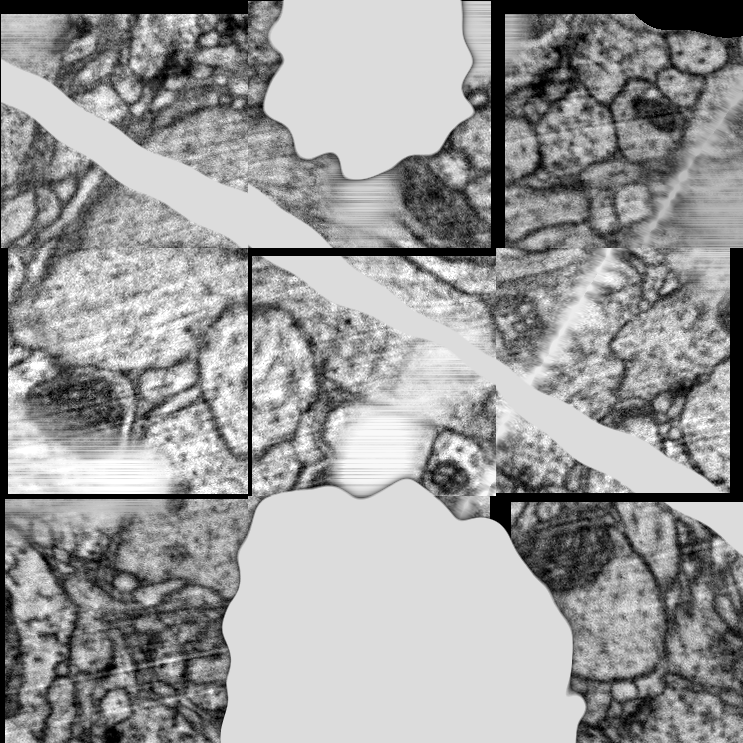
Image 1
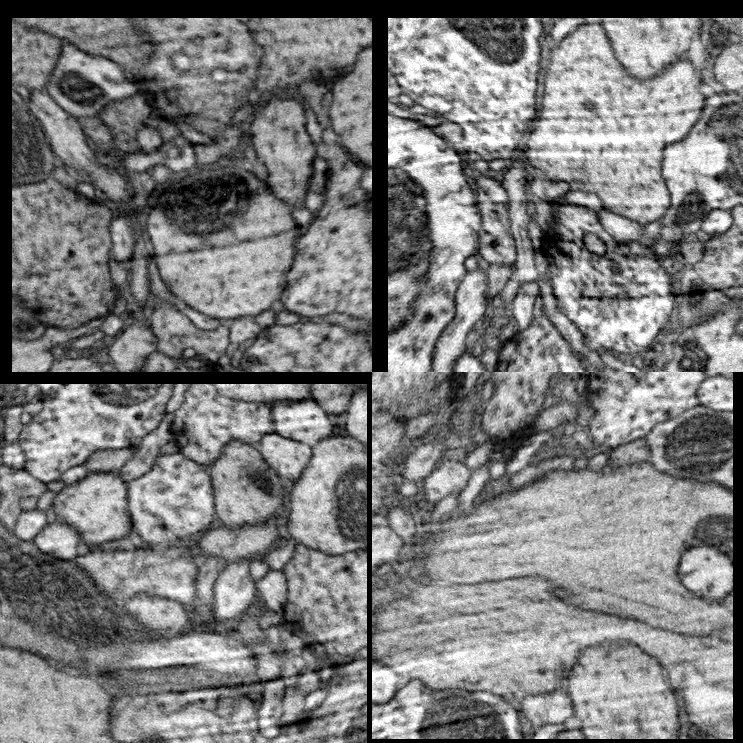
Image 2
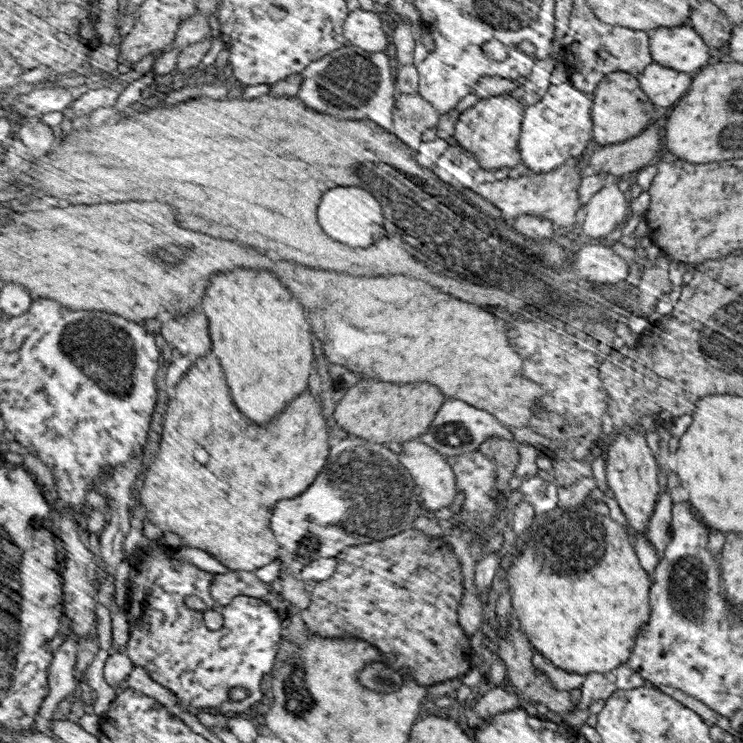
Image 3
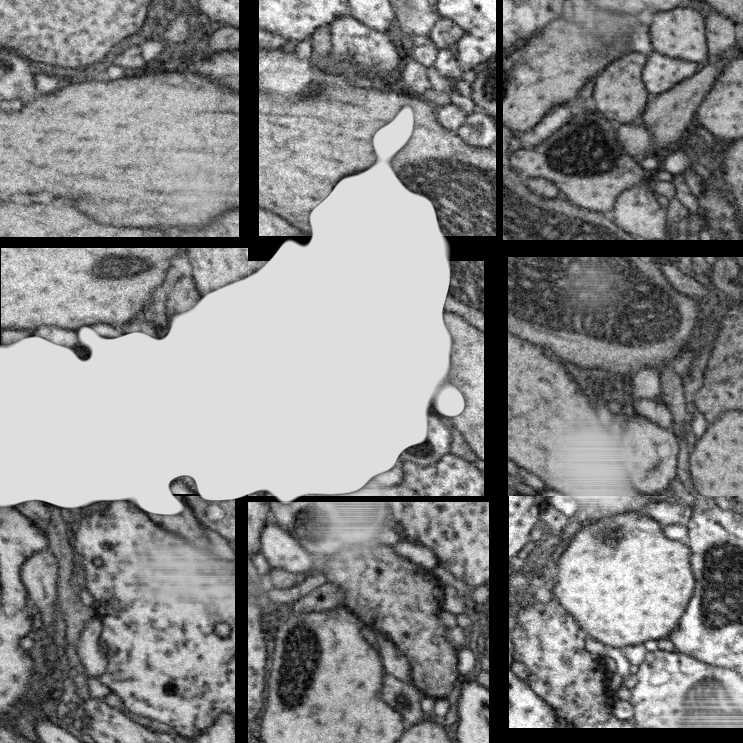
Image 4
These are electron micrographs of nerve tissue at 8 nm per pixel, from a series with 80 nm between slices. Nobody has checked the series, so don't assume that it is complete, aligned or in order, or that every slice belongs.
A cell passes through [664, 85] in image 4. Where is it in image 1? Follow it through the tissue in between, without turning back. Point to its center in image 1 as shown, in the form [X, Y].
[683, 88]

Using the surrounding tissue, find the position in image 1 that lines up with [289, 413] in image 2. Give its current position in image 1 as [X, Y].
[684, 48]

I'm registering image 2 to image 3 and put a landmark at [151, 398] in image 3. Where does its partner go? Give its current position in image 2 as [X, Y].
[537, 56]

